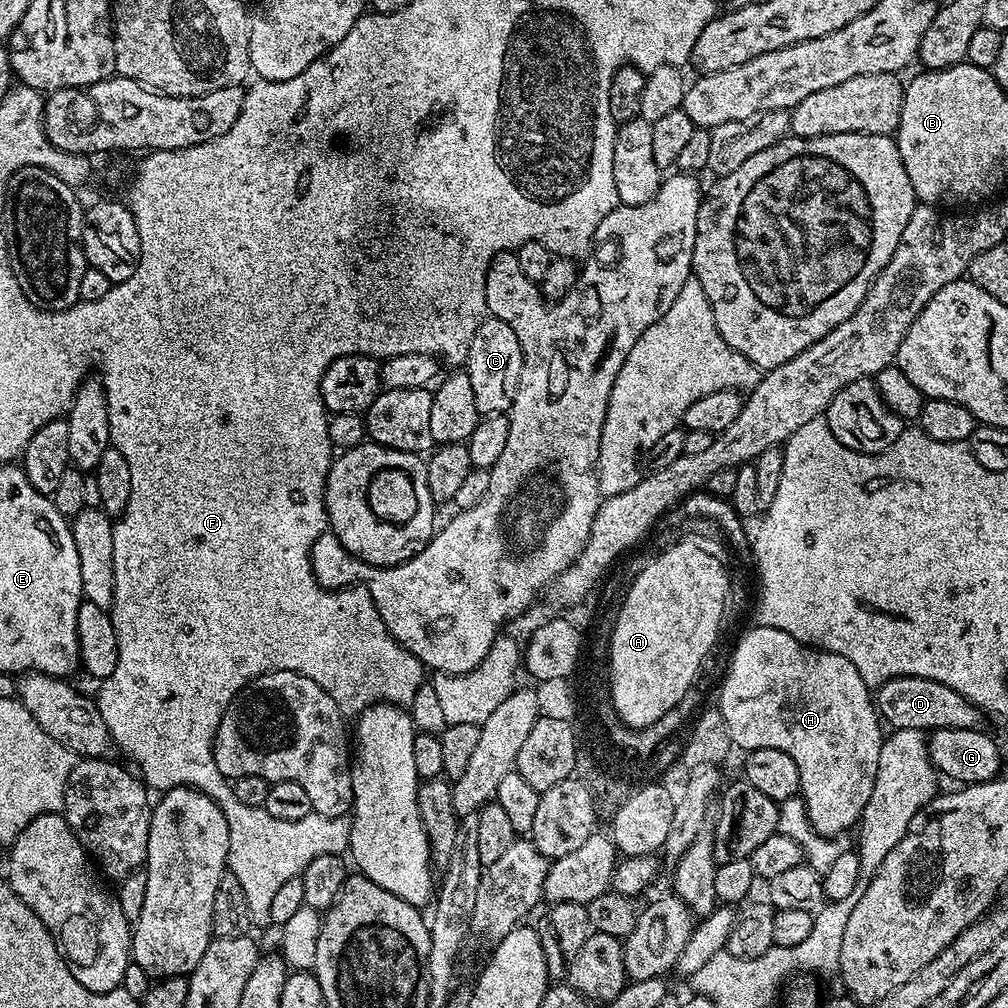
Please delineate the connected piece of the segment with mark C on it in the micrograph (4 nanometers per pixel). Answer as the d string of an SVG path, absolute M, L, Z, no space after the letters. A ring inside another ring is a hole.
M489 315L480 323L478 330L474 330L474 338L470 338L468 356L462 365L463 371L467 372L470 378L470 386L474 389L474 406L478 406L481 417L507 413L511 409L512 403L516 399L516 391L522 386L520 375L523 365L524 353L520 349L518 334L514 334L514 330L510 330L510 326L506 326L506 322Z

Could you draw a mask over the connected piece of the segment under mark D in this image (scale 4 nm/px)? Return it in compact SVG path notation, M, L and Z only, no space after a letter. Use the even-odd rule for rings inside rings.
M894 676L881 684L874 692L874 703L881 721L893 729L905 728L912 734L931 734L938 730L962 730L980 728L981 709L971 704L958 690L942 686L942 682L917 676Z

